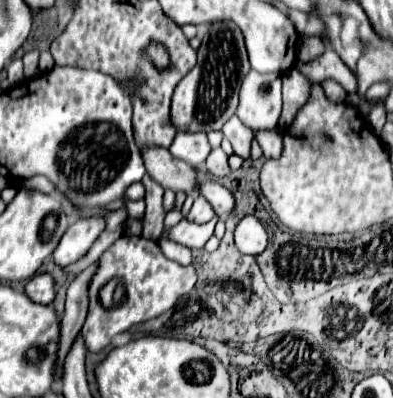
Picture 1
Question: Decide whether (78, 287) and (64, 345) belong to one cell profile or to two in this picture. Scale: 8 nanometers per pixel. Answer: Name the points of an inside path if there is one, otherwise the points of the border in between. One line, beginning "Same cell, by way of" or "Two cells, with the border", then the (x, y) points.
Same cell, by way of (71, 316)

